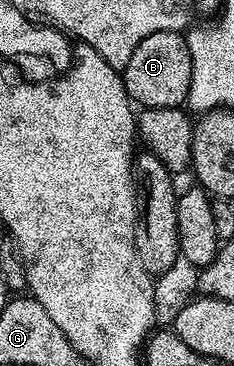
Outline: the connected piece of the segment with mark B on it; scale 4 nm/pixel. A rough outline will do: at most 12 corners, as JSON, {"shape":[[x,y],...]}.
{"shape":[[153,31],[131,52],[125,90],[138,107],[186,105],[184,33]]}

